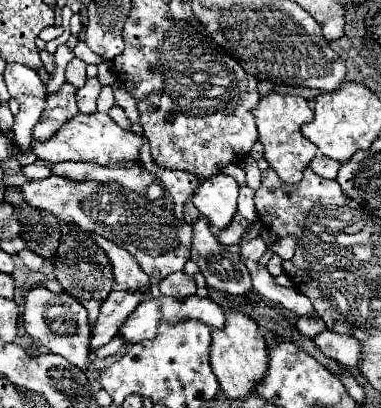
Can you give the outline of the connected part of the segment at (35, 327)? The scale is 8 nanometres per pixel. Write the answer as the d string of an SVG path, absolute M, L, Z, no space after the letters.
M34 286L30 294L26 294L26 310L24 310L24 328L26 332L36 338L42 346L46 346L52 354L64 356L70 364L78 366L80 370L90 368L90 338L92 330L88 326L86 308L68 294L52 294L44 286Z

